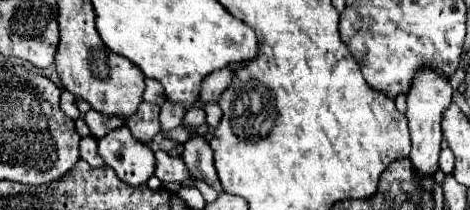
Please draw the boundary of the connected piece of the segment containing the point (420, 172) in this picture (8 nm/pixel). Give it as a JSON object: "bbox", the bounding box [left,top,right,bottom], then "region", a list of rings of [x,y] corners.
{"bbox":[407,67,453,181],"region":[[[427,67],[419,71],[419,75],[411,85],[411,91],[407,93],[407,119],[409,119],[409,131],[411,131],[411,143],[413,143],[409,161],[417,181],[423,181],[425,177],[433,177],[439,169],[437,159],[439,159],[441,141],[443,141],[441,121],[447,105],[451,105],[451,95],[453,95],[453,87],[449,85],[449,81],[445,81],[441,75],[437,75],[433,69],[427,69]]]}

